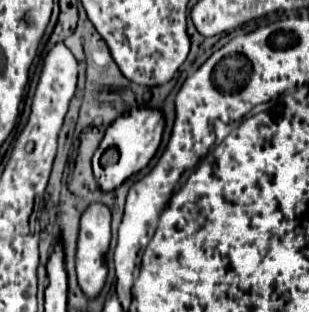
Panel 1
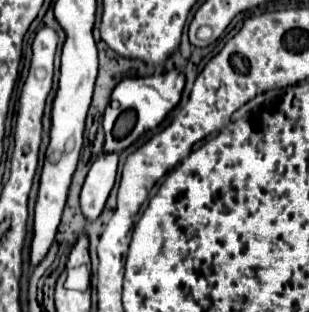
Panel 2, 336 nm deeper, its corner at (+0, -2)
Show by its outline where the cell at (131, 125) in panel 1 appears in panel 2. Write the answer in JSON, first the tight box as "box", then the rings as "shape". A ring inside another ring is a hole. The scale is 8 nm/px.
{"box":[104,70,184,154],"shape":[[[170,70],[166,74],[158,74],[158,76],[146,76],[146,78],[124,78],[112,92],[112,100],[118,104],[118,108],[114,110],[112,106],[106,110],[104,114],[104,154],[110,154],[110,152],[122,152],[126,150],[130,144],[134,144],[144,132],[148,130],[154,130],[168,114],[168,110],[176,108],[176,104],[180,102],[180,94],[182,94],[182,88],[184,88],[184,76],[178,72],[178,70]],[[126,110],[134,110],[136,112],[136,126],[134,130],[122,138],[120,142],[114,142],[114,136],[112,136],[112,126],[116,122],[116,118],[126,112]]]}

